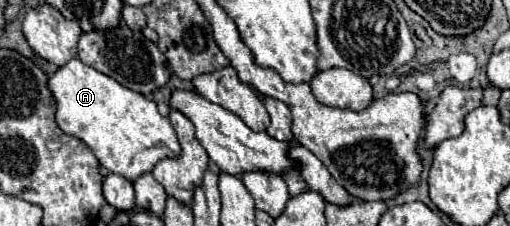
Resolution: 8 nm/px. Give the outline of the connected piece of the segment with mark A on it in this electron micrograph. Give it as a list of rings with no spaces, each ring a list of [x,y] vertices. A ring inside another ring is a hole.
[[[70,59],[66,65],[58,67],[58,71],[48,79],[48,89],[56,101],[56,123],[66,133],[80,141],[84,141],[94,155],[100,159],[100,165],[106,167],[110,173],[124,175],[126,179],[134,181],[138,175],[152,171],[160,159],[174,157],[180,153],[180,143],[176,139],[176,131],[170,125],[168,117],[162,117],[156,105],[140,93],[134,93],[122,87],[112,77],[84,65],[80,59]]]

